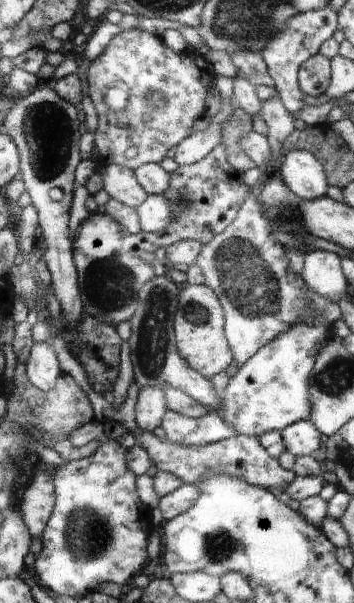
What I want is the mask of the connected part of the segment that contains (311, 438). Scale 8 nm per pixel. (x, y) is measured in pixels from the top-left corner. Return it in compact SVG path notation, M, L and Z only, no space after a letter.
M301 420L281 431L286 449L295 456L310 456L322 443L318 428L309 420Z

